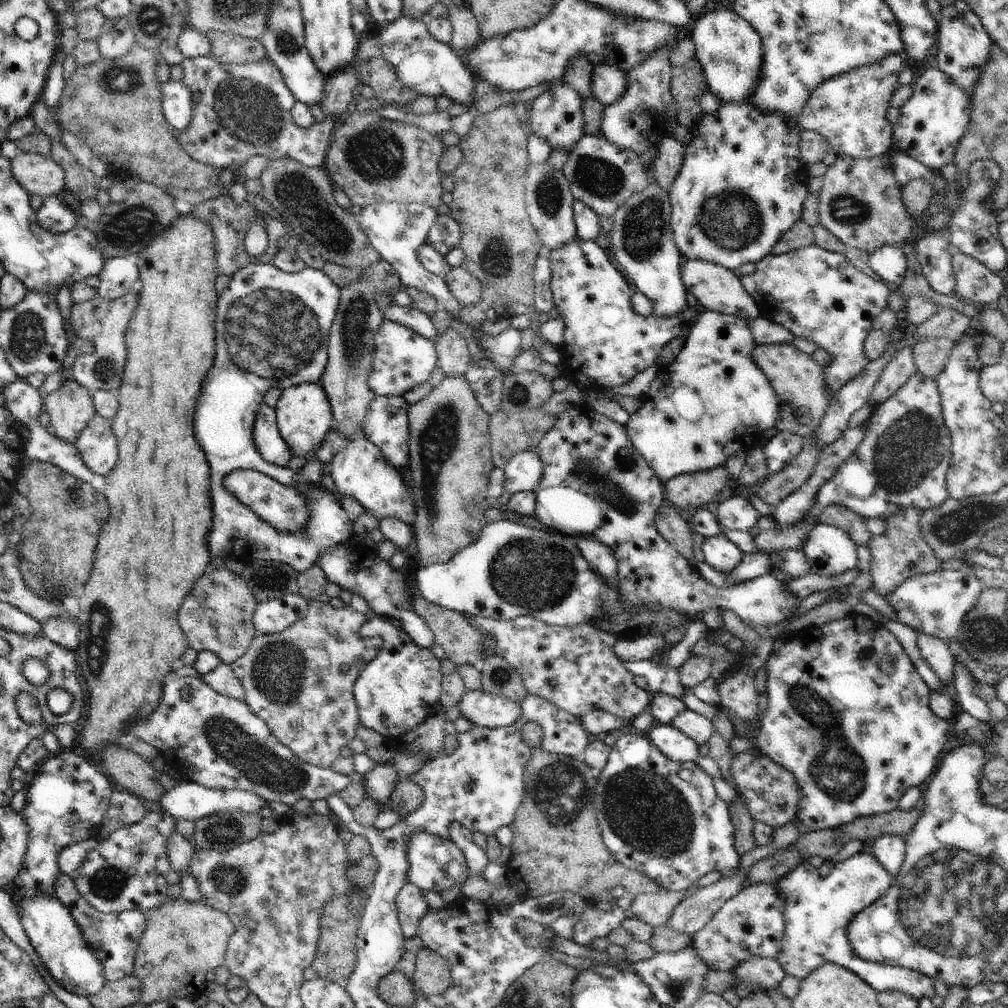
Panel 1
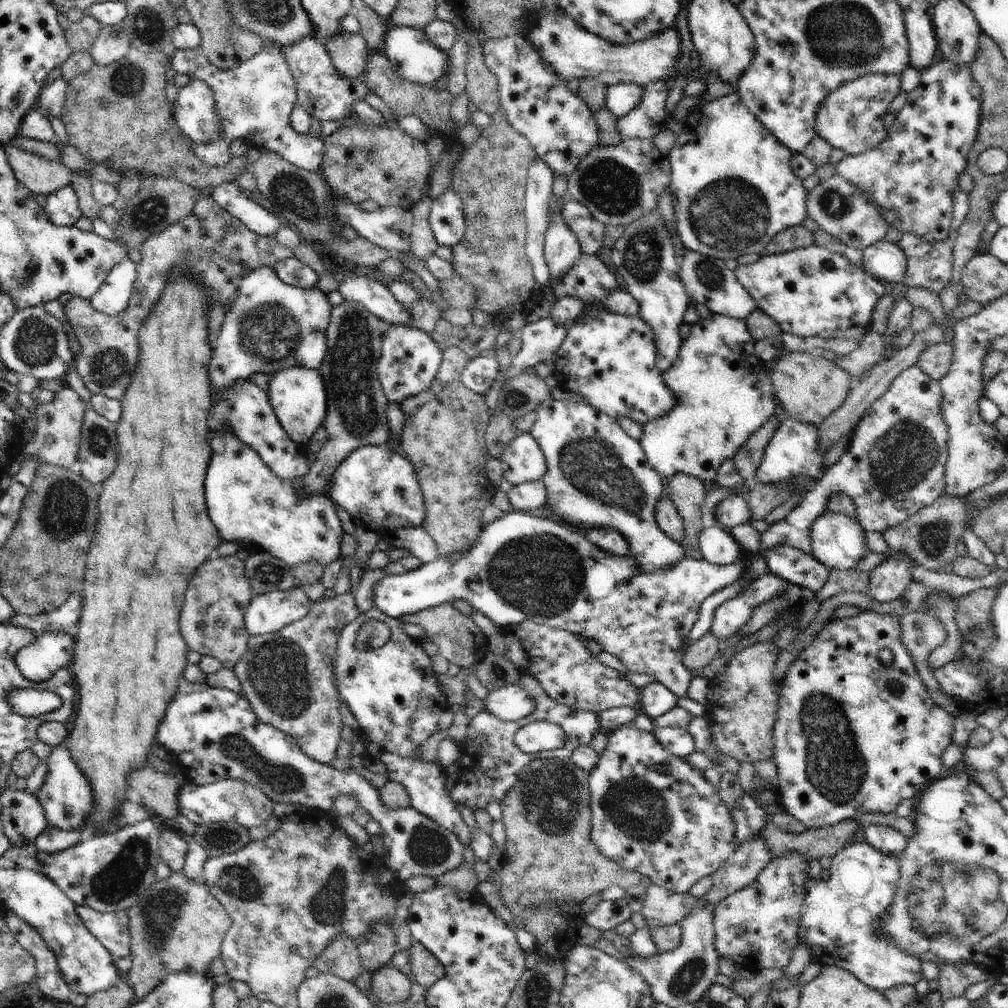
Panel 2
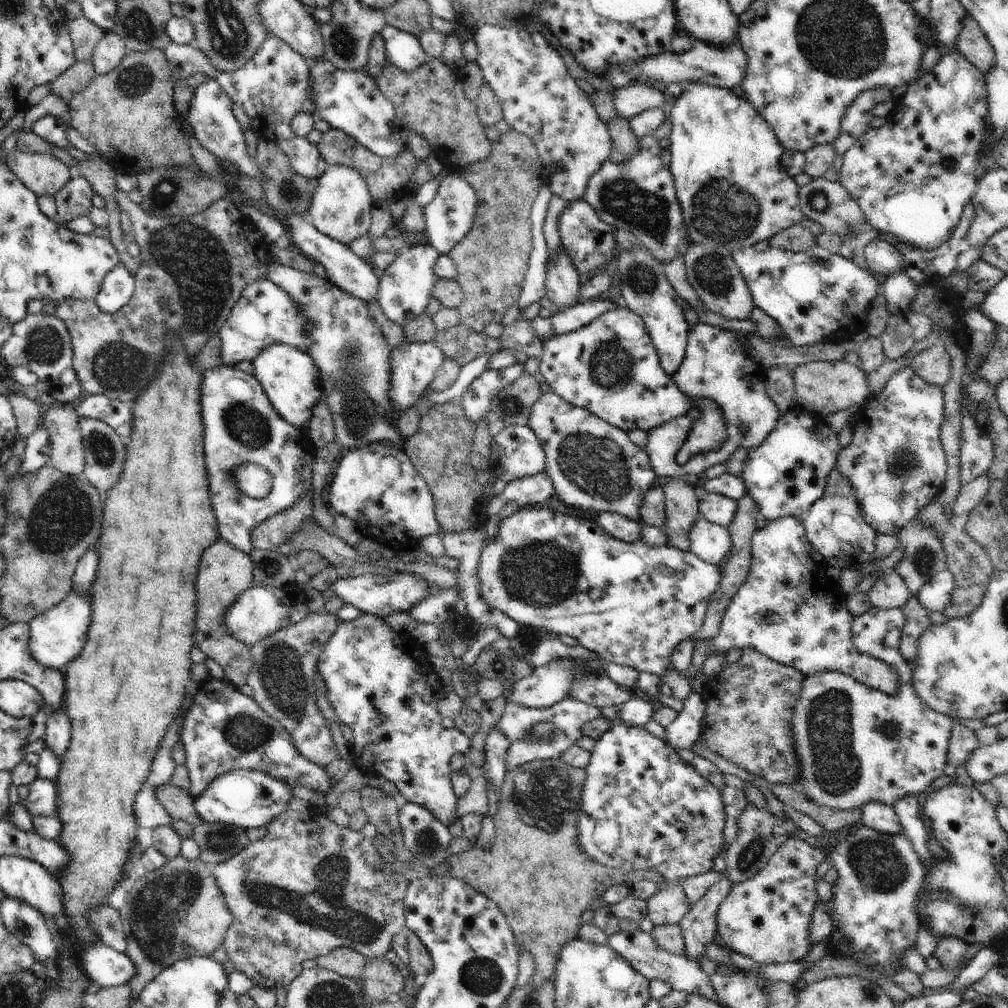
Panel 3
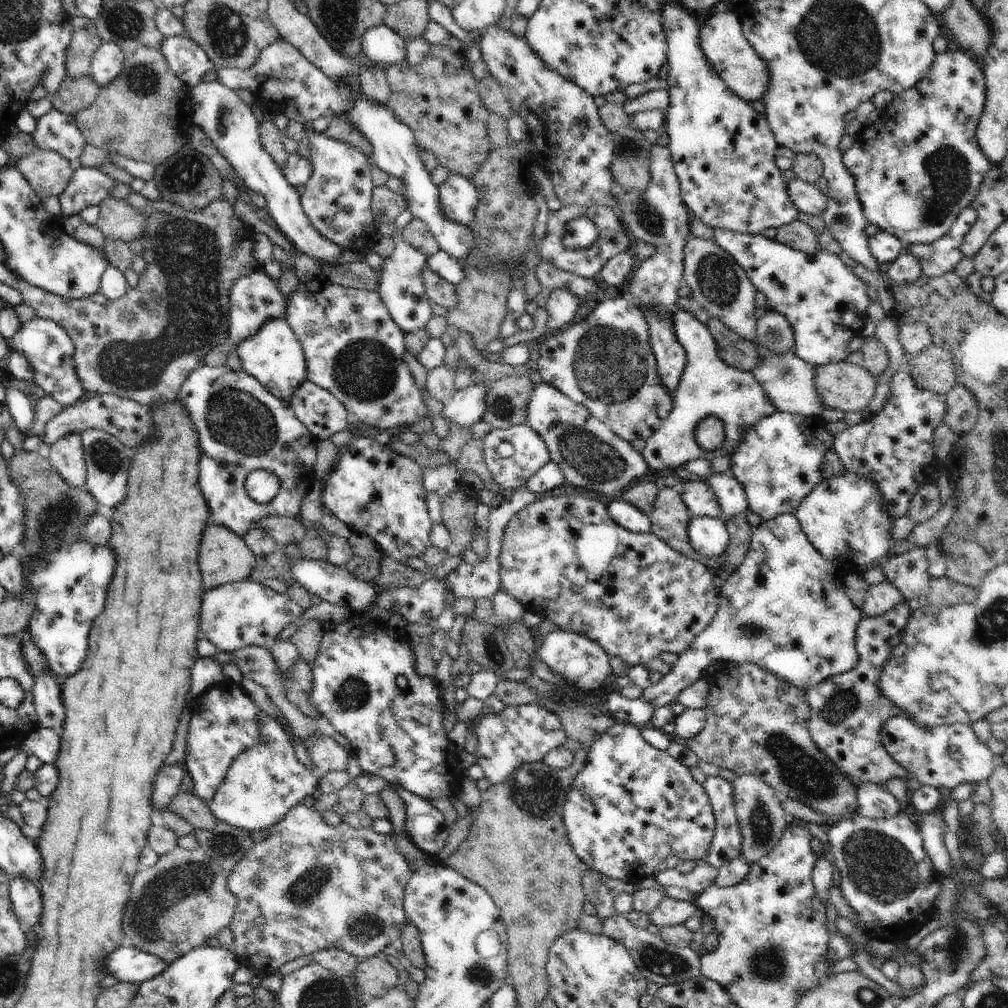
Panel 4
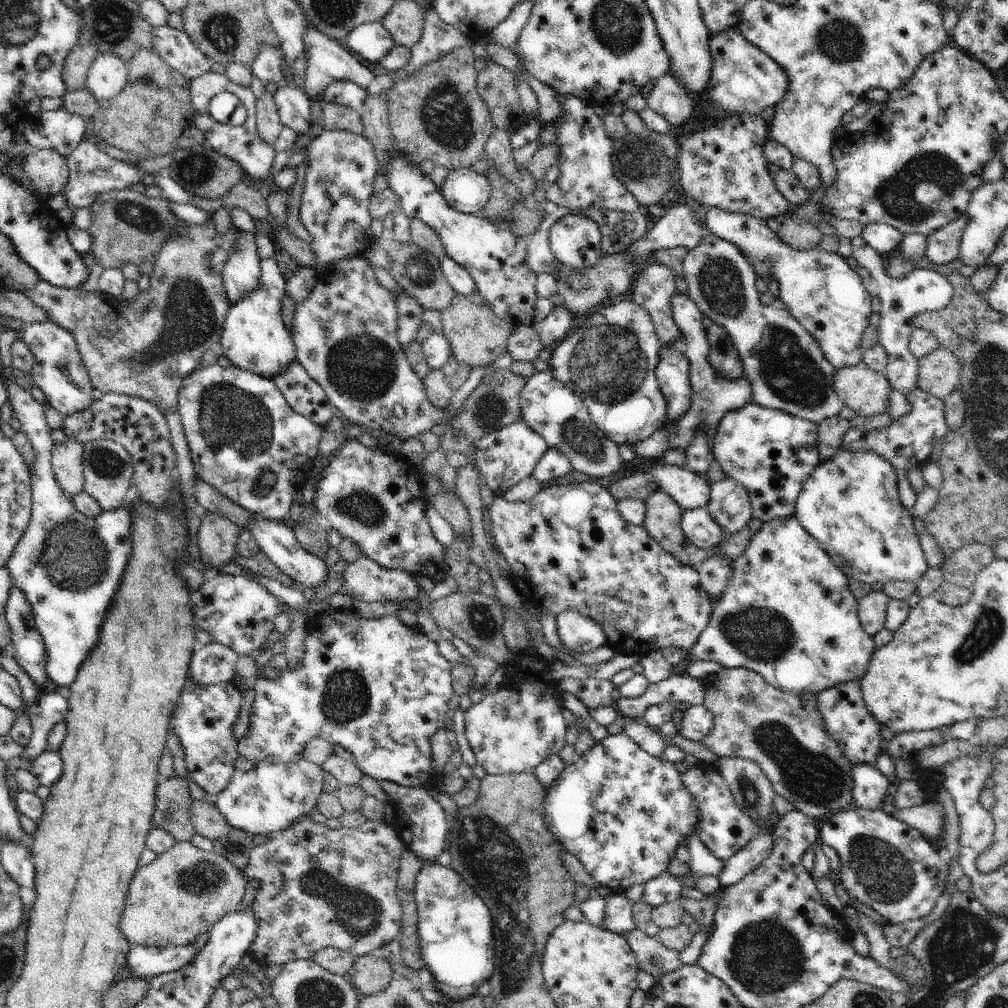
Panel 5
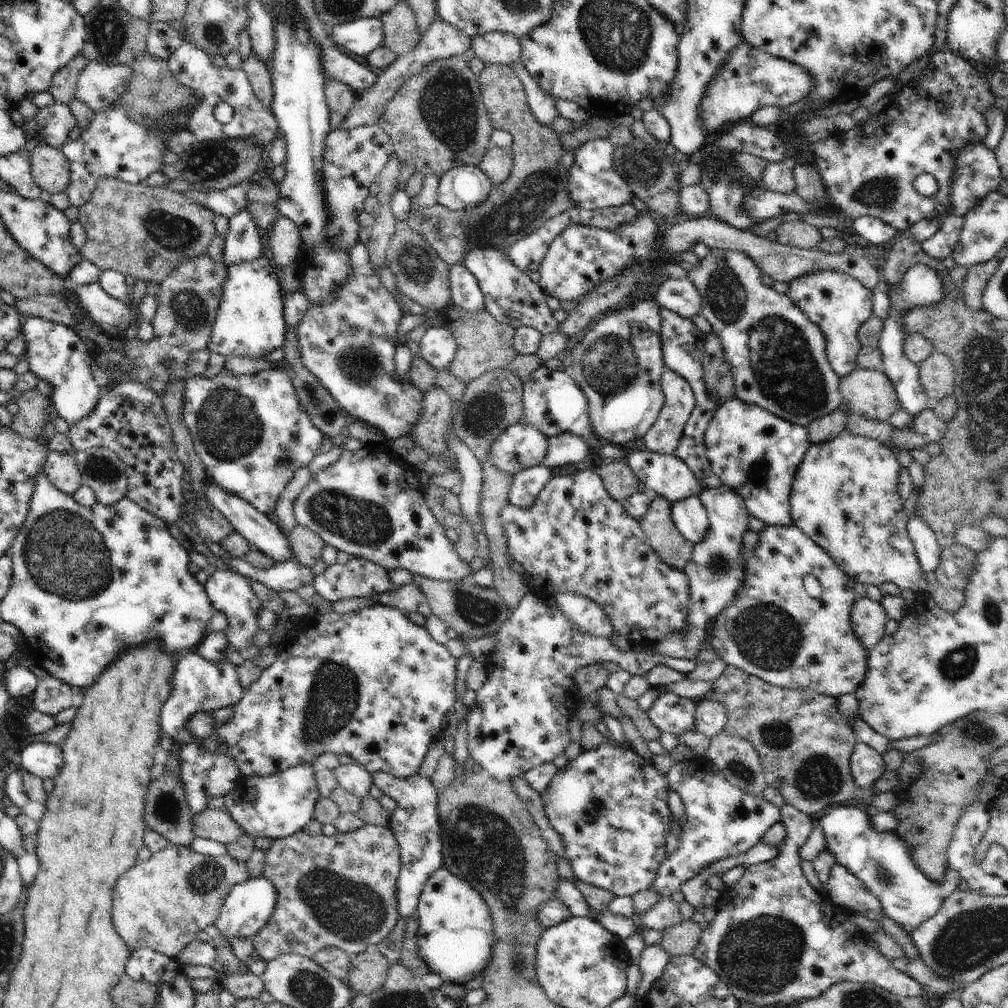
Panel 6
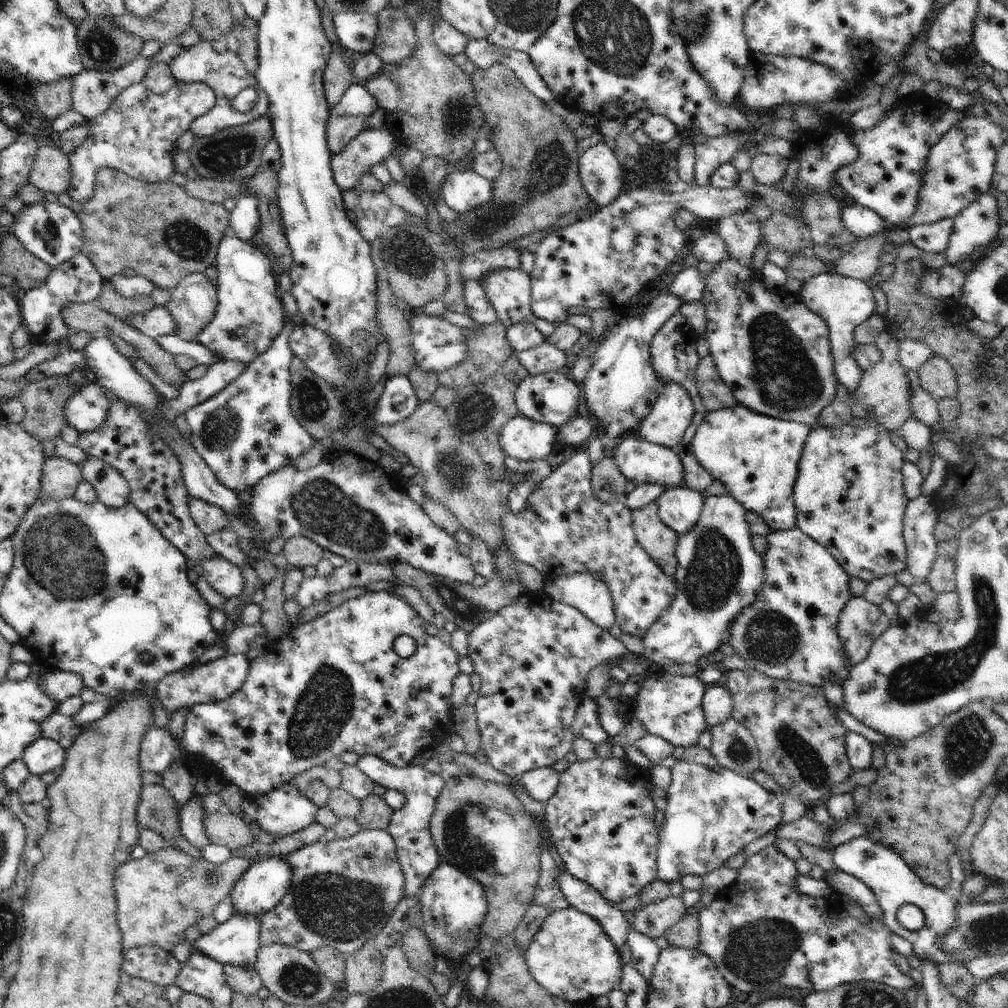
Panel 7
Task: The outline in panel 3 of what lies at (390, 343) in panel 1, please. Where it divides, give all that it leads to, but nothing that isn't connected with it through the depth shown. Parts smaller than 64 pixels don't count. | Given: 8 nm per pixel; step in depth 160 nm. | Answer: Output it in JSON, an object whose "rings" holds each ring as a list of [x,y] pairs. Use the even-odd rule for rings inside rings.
{"rings":[[[434,340],[425,343],[404,341],[399,346],[391,348],[389,354],[389,371],[391,374],[389,399],[390,406],[396,412],[408,410],[420,401],[428,389],[431,380],[434,380],[436,371],[442,366],[446,356]]]}

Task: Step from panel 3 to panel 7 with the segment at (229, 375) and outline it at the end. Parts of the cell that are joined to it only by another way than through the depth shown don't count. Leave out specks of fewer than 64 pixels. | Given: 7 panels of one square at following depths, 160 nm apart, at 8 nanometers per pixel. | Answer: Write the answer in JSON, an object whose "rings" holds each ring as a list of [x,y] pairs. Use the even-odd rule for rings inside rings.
{"rings":[[[300,314],[290,319],[286,316],[284,328],[266,352],[216,396],[184,414],[190,426],[192,445],[217,480],[232,491],[250,490],[260,478],[294,465],[299,456],[314,446],[314,438],[294,418],[290,408],[290,368],[294,355],[289,348],[289,337],[292,330],[301,325],[304,325],[304,318]]]}

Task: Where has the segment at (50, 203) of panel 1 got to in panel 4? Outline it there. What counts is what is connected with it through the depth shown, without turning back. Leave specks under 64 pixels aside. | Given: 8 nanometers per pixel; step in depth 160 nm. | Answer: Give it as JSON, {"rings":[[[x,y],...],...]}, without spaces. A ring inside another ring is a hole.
{"rings":[[[77,168],[59,196],[61,217],[78,215],[88,206],[100,205],[108,198],[114,181],[97,168]]]}

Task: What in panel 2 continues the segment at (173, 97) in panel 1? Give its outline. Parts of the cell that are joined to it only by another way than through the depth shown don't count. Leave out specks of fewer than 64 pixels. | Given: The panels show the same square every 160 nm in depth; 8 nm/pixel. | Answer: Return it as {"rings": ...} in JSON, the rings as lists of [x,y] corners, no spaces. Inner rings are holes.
{"rings":[[[192,79],[181,88],[174,104],[173,120],[190,143],[214,142],[222,132],[218,116],[212,86]]]}

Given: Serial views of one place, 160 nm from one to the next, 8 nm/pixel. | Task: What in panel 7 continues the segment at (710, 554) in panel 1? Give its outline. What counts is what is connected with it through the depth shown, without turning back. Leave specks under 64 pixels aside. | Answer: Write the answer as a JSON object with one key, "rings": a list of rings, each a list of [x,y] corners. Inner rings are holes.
{"rings":[[[687,487],[666,489],[657,499],[658,516],[671,530],[682,536],[696,526],[705,498],[699,491]]]}

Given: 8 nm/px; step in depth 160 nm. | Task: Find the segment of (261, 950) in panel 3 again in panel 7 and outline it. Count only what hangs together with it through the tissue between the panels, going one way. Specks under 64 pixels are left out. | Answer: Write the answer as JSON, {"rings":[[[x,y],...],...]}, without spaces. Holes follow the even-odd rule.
{"rings":[[[363,829],[350,838],[336,838],[326,843],[317,841],[286,855],[284,860],[292,866],[292,884],[282,901],[262,918],[260,947],[286,944],[310,953],[328,946],[350,956],[380,934],[404,898],[406,878],[397,860],[394,838],[386,829]]]}

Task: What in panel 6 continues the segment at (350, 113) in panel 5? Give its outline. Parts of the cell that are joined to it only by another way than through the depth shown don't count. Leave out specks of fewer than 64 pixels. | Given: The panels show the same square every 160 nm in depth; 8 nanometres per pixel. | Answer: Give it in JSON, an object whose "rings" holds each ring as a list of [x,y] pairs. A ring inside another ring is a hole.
{"rings":[[[326,81],[324,92],[329,110],[329,123],[331,130],[334,130],[345,121],[357,96],[346,83],[338,81]]]}

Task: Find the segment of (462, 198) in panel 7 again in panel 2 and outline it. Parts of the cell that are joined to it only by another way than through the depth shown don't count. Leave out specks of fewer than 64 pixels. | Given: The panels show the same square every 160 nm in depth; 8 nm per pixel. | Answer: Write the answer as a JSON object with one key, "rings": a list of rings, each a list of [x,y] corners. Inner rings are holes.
{"rings":[[[448,188],[440,198],[434,200],[429,222],[439,246],[456,247],[468,228],[460,192]]]}

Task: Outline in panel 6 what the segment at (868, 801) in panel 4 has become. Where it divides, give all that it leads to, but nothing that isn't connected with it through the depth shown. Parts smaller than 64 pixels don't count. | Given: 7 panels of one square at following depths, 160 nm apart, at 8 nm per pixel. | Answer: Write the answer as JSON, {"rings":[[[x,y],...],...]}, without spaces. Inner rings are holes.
{"rings":[[[856,743],[849,761],[856,790],[872,788],[886,770],[882,755],[866,743]]]}

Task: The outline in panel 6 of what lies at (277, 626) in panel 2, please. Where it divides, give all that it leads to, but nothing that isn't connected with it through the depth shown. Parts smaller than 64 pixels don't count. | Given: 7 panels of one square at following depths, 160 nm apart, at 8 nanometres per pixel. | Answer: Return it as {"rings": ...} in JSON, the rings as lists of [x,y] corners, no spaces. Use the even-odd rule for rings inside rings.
{"rings":[[[213,569],[212,576],[208,578],[205,585],[205,592],[212,609],[226,614],[228,629],[223,632],[226,634],[228,643],[238,651],[253,646],[254,636],[260,629],[260,626],[258,626],[258,614],[265,608],[254,594],[250,583],[251,580],[248,577],[238,575],[234,571]]]}

